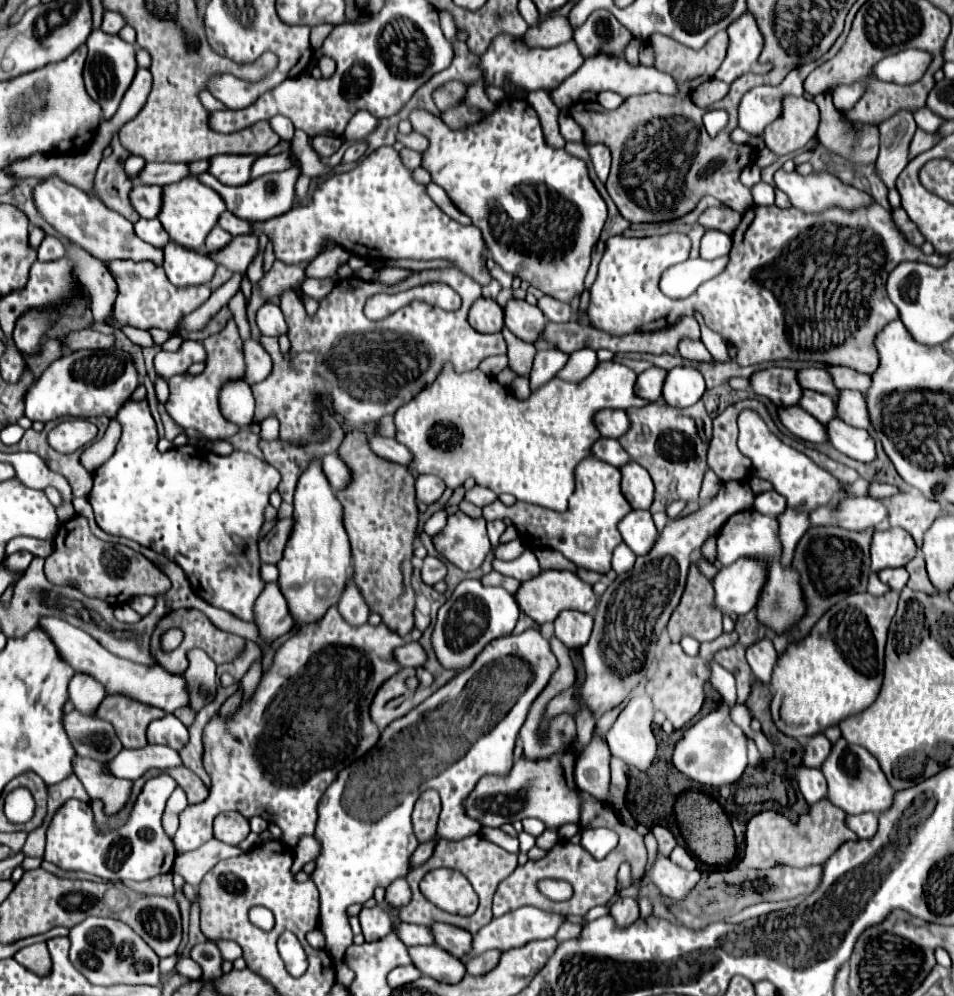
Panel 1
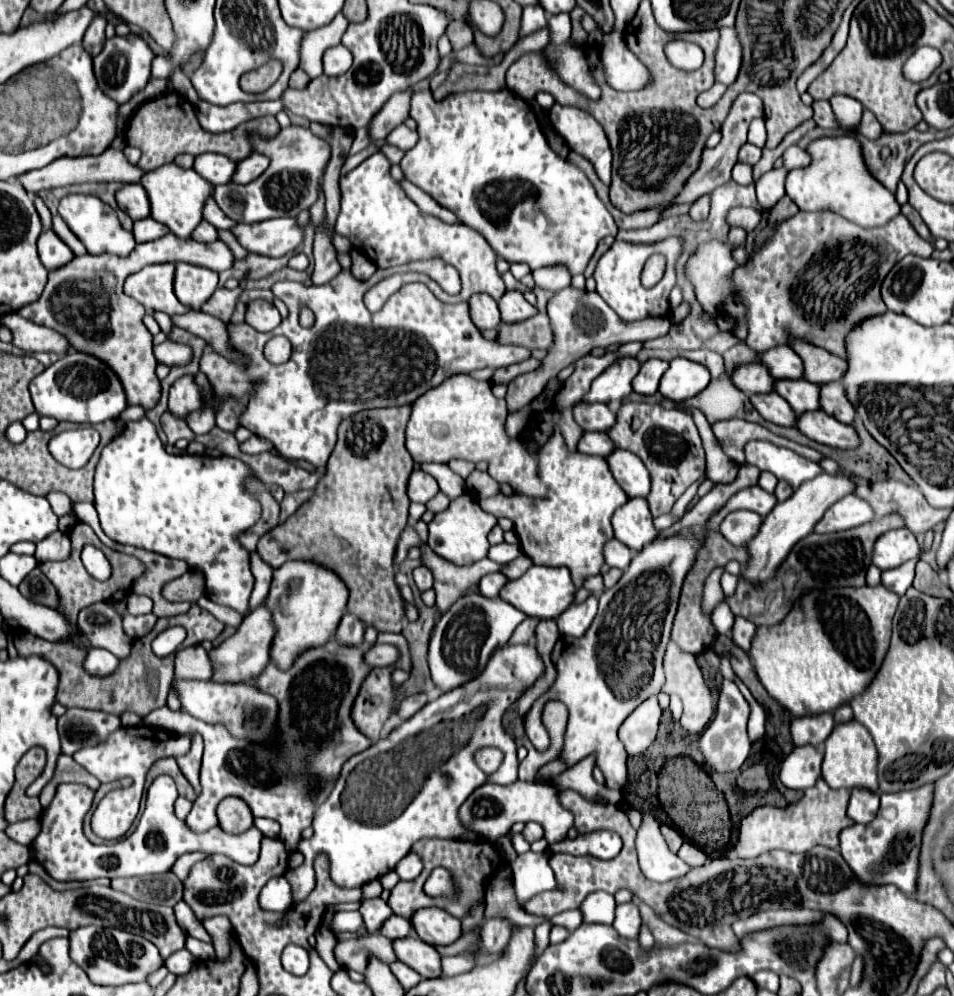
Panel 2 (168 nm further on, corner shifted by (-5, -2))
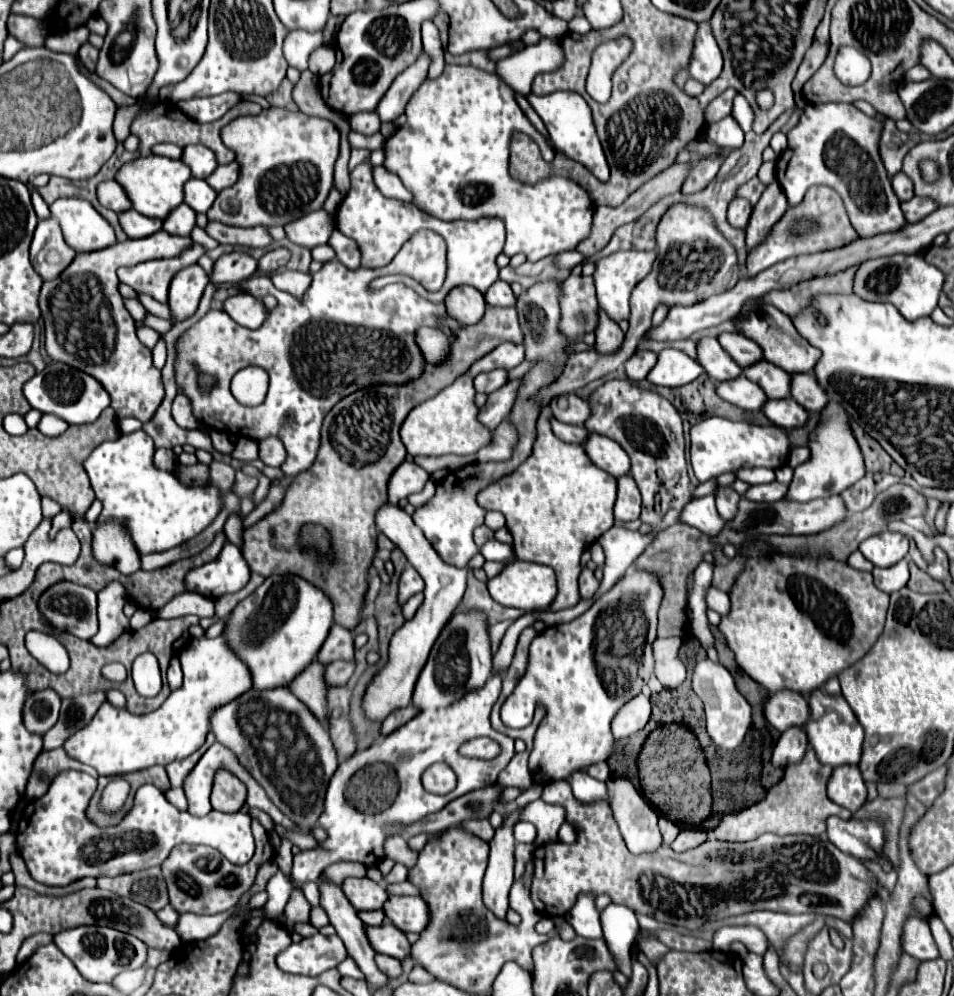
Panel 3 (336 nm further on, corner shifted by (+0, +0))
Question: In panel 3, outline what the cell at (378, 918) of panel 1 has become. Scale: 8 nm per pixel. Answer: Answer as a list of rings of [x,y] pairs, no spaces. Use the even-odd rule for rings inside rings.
[[[347,878],[343,892],[349,898],[349,902],[355,906],[357,912],[383,910],[383,904],[389,898],[385,888],[371,882],[369,878]]]

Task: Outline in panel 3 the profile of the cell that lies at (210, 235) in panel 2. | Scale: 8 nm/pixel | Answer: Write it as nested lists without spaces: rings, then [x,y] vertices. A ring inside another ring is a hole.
[[[181,204],[177,210],[173,210],[169,214],[169,218],[163,222],[163,228],[169,234],[177,234],[177,236],[191,236],[191,230],[197,226],[195,222],[197,214],[193,208]]]

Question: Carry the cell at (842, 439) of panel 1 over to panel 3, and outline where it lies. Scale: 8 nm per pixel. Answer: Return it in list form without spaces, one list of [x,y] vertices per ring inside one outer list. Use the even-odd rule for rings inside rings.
[[[783,398],[783,400],[767,400],[763,406],[763,414],[777,426],[781,428],[805,428],[809,422],[809,412],[793,402],[793,398]]]

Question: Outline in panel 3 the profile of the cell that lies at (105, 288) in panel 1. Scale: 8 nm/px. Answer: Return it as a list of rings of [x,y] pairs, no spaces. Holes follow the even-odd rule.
[[[31,190],[31,200],[33,200],[33,206],[35,206],[39,220],[47,220],[51,216],[51,212],[49,212],[49,206],[45,204],[45,200],[39,196],[37,190]]]

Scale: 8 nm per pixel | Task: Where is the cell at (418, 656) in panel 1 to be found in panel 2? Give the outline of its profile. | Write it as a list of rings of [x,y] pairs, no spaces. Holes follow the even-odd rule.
[[[374,644],[366,654],[364,660],[370,668],[380,668],[380,666],[392,666],[398,658],[398,650],[390,644]]]

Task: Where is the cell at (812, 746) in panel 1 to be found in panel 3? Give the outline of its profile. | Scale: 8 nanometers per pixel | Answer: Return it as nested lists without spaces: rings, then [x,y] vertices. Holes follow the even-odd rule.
[[[781,690],[773,694],[765,704],[765,718],[779,732],[785,732],[793,726],[803,728],[809,716],[811,716],[811,710],[805,696],[791,690]]]

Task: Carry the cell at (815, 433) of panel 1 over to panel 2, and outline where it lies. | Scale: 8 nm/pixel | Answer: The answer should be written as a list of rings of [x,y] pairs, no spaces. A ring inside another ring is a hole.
[[[776,392],[752,394],[750,402],[764,420],[774,422],[778,426],[794,426],[796,414],[790,410],[790,404],[786,404],[786,400],[782,400],[782,396],[778,396]]]

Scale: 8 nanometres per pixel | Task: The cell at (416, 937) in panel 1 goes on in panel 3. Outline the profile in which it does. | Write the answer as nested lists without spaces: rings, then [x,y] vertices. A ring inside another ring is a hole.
[[[381,910],[359,912],[359,918],[361,918],[363,924],[367,924],[367,926],[381,926],[381,924],[385,922],[385,912],[381,912]]]

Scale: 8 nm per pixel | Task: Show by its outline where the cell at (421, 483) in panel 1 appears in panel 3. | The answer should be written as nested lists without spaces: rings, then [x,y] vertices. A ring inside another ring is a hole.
[[[403,462],[389,480],[389,502],[397,506],[401,498],[407,498],[415,492],[421,492],[429,480],[429,472],[425,472],[415,462]]]

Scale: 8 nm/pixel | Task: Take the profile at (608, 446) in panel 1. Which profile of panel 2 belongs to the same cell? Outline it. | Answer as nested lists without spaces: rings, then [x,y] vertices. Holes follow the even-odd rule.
[[[584,432],[582,438],[578,440],[576,450],[582,454],[596,454],[606,458],[614,450],[614,444],[606,436],[606,432]]]

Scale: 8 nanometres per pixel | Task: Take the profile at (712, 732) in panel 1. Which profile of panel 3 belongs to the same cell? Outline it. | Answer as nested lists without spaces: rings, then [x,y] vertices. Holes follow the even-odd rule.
[[[709,658],[701,660],[693,672],[693,690],[705,706],[707,734],[711,736],[715,746],[723,750],[735,750],[743,742],[747,730],[751,728],[751,706],[735,688],[733,676],[721,664],[711,662]]]

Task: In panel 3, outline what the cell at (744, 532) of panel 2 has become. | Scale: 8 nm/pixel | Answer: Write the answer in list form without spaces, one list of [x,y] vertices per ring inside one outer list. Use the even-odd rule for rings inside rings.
[[[717,488],[717,512],[721,514],[723,522],[731,522],[737,514],[737,504],[741,496],[731,488]]]

